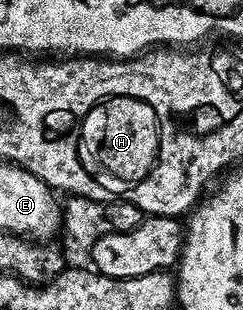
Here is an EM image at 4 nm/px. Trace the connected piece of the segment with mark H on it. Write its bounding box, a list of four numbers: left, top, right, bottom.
[79,96,159,197]

